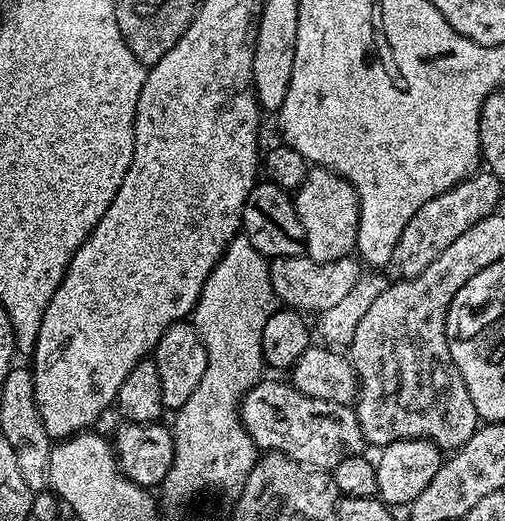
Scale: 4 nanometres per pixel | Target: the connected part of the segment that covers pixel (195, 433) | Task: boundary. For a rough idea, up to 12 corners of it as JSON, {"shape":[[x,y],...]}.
{"shape":[[246,235],[224,249],[193,326],[205,377],[174,412],[177,469],[238,492],[257,462],[239,404],[264,374],[275,302]]}

